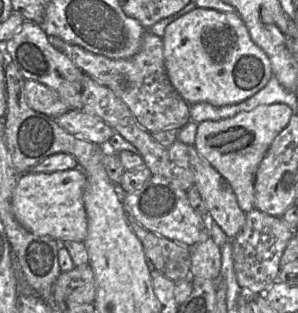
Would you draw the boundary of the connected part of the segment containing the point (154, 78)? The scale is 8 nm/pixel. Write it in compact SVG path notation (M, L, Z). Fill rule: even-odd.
M146 31L139 51L129 59L114 60L84 48L67 44L65 55L84 74L109 88L135 116L138 124L149 133L165 129L181 129L190 121L190 105L171 84L164 66L162 38Z

